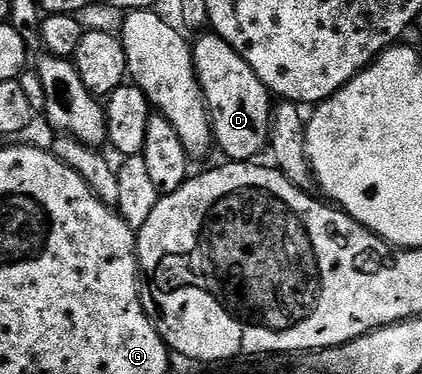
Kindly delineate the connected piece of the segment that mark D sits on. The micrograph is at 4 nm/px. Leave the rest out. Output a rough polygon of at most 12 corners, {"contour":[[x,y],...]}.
{"contour":[[215,33],[192,43],[223,158],[269,146],[273,96]]}

